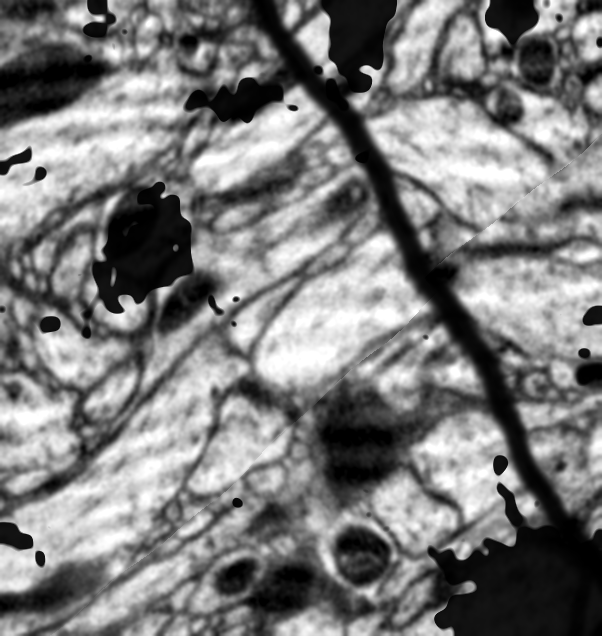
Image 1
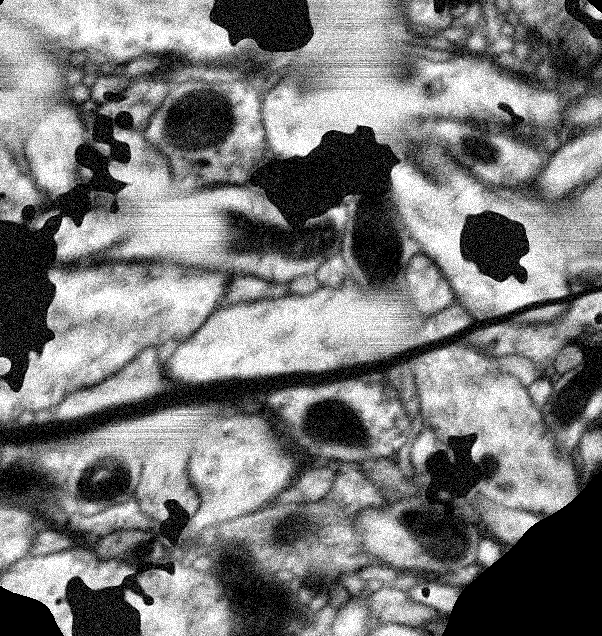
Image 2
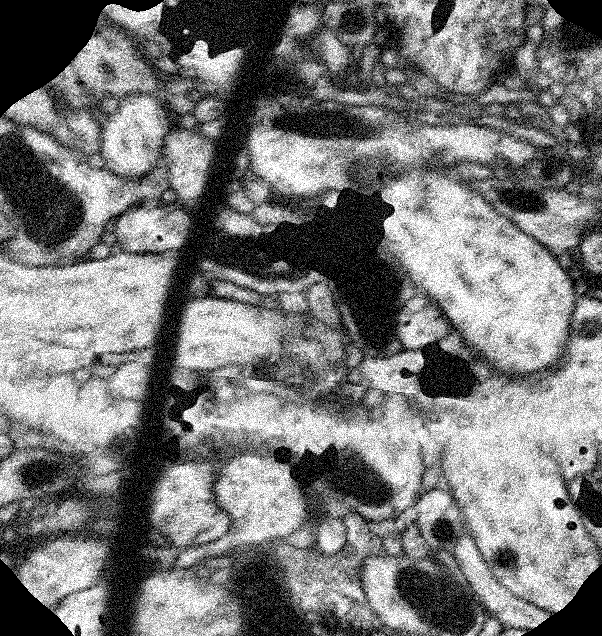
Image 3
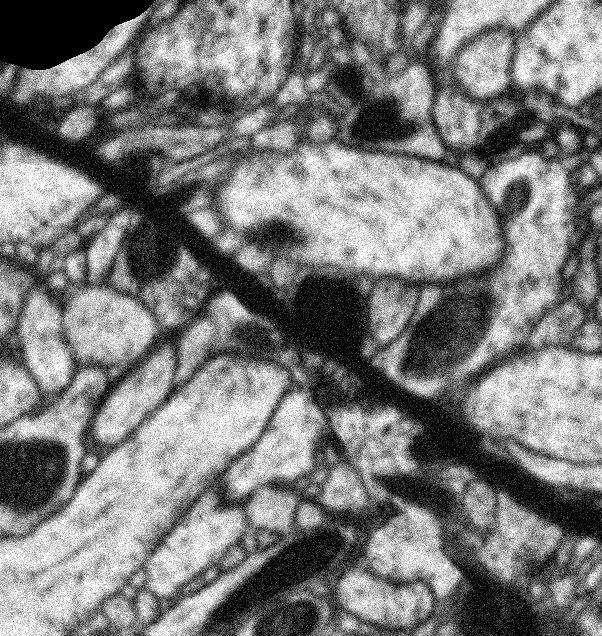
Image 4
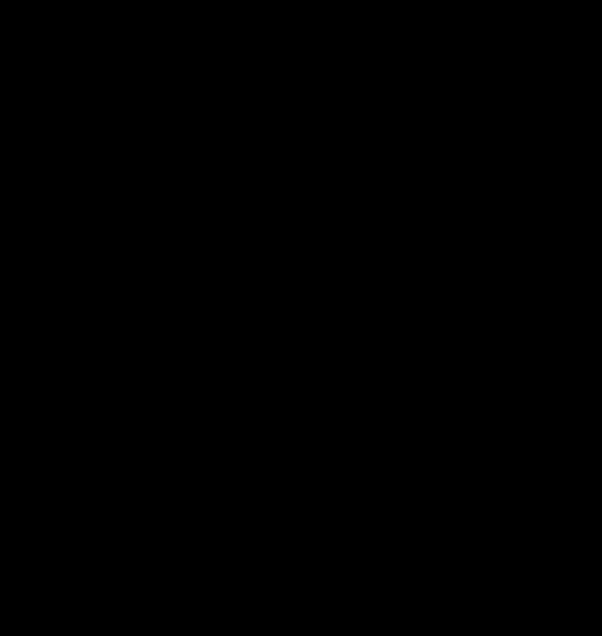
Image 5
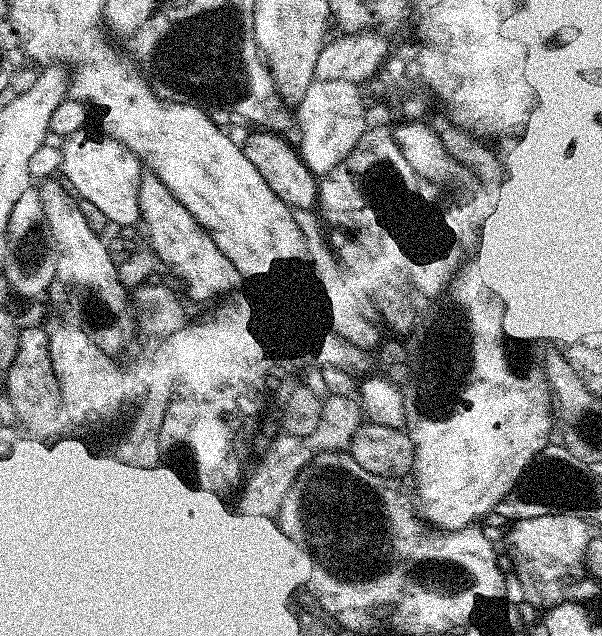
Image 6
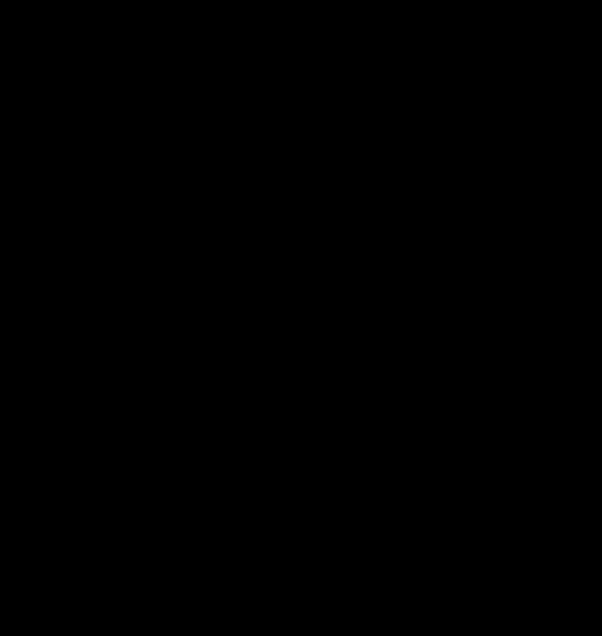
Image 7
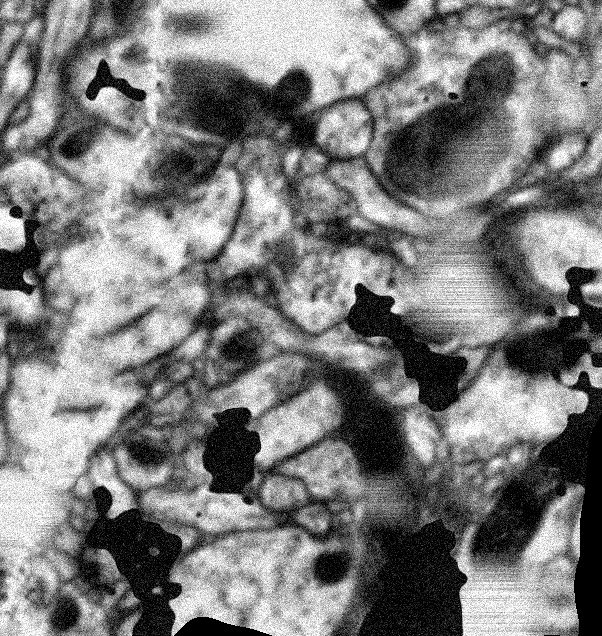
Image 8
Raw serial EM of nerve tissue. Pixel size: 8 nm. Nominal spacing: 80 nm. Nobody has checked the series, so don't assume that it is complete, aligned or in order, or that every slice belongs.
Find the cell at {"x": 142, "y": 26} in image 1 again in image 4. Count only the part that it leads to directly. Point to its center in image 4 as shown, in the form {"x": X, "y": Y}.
{"x": 80, "y": 121}

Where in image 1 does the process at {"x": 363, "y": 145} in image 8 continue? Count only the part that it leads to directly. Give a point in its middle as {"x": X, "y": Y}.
{"x": 409, "y": 204}

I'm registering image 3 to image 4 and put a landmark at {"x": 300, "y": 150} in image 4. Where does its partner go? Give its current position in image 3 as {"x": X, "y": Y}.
{"x": 439, "y": 163}

